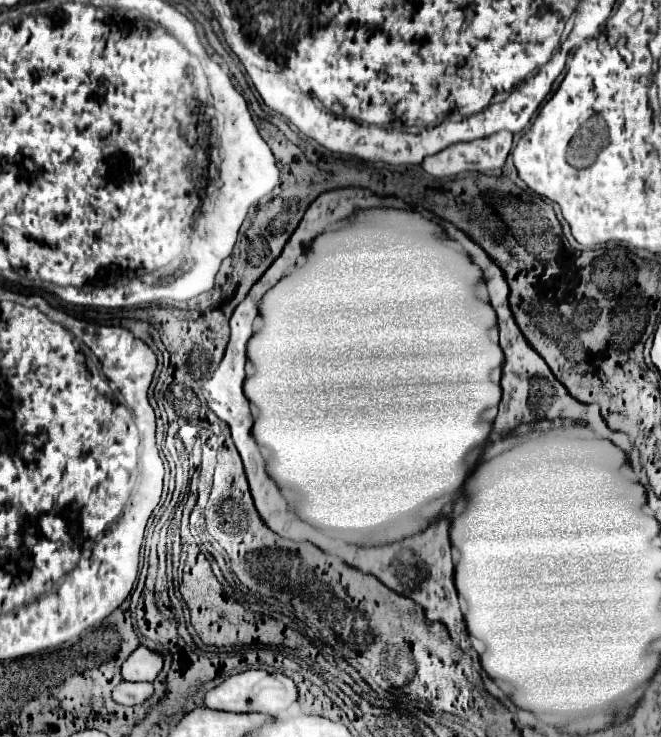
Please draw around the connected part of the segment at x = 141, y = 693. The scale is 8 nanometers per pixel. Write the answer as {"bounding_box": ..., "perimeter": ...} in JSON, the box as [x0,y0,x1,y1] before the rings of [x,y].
{"bounding_box":[113,682,153,706],"perimeter":[[[123,682],[113,690],[113,700],[123,706],[137,706],[153,696],[153,684],[147,682]]]}

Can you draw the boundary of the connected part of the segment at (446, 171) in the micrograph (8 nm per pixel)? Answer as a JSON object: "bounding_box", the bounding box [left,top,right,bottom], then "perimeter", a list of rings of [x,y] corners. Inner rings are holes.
{"bounding_box":[421,130,513,178],"perimeter":[[[503,130],[487,138],[477,138],[473,142],[451,144],[443,152],[427,156],[421,166],[431,176],[439,176],[439,178],[453,176],[465,170],[475,170],[475,172],[499,170],[507,160],[511,142],[513,142],[513,134]]]}

